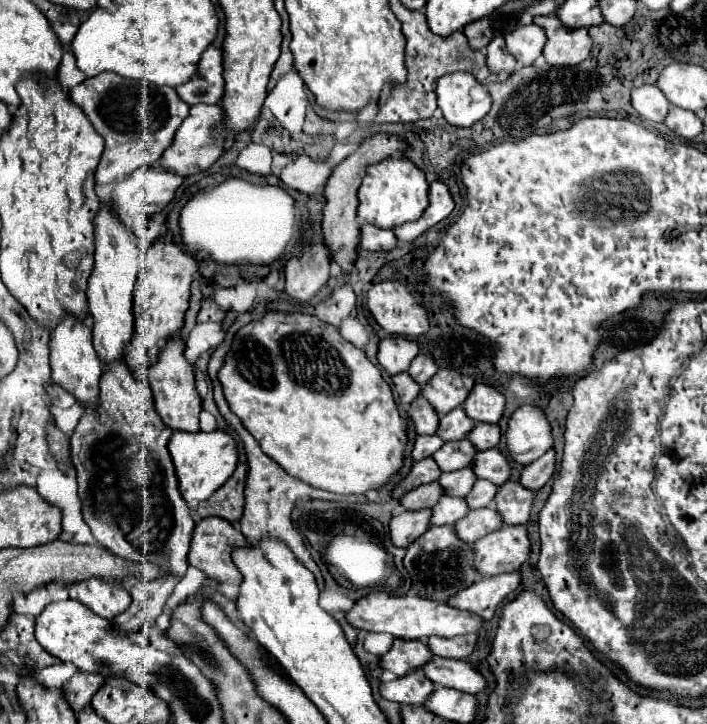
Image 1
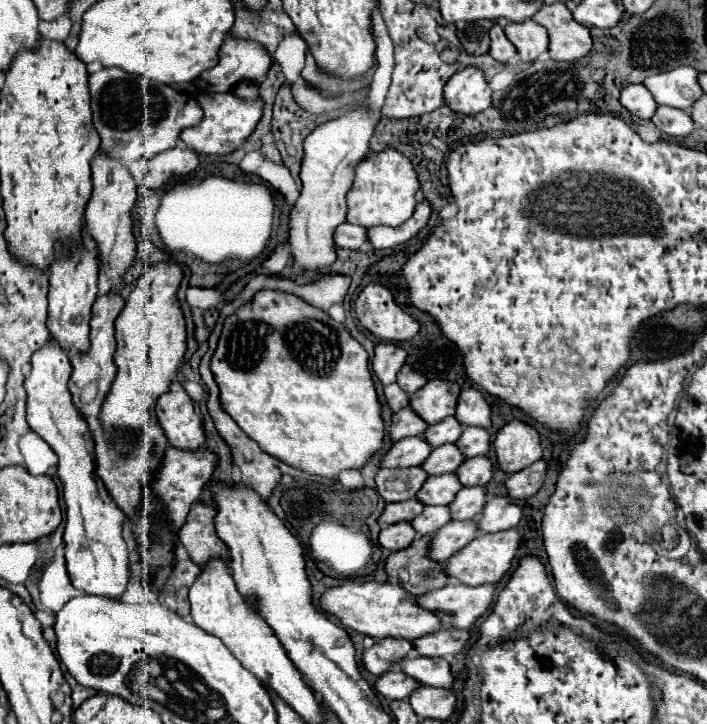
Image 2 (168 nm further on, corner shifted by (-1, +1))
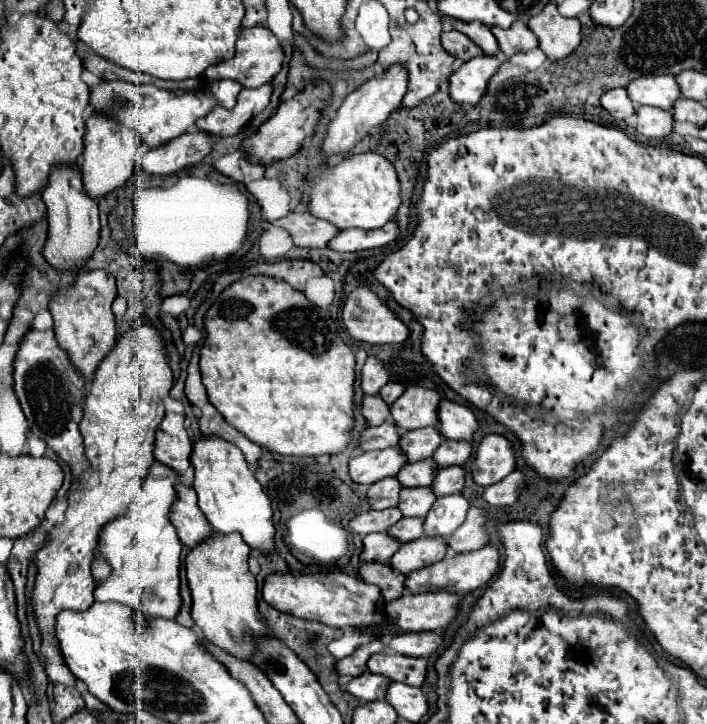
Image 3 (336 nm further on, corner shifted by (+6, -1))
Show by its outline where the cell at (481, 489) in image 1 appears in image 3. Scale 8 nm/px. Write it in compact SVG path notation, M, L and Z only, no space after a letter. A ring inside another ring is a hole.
M461 493L439 497L433 511L425 517L425 535L447 539L465 521L467 509L469 501Z

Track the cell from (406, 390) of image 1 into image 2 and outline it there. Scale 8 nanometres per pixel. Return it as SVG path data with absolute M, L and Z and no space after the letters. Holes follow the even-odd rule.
M396 383L384 387L384 397L386 397L386 403L392 409L392 413L396 413L398 409L408 407L408 395Z

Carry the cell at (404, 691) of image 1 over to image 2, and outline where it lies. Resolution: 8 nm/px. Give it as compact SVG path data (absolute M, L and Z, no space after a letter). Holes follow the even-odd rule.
M390 669L390 673L380 675L374 683L374 689L386 699L408 699L416 687L420 687L420 683L416 683L412 677L404 677L400 669Z

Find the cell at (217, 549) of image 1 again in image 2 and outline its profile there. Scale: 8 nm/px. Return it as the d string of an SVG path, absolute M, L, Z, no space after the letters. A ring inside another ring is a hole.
M198 501L198 505L192 505L188 513L184 531L178 533L178 541L198 565L204 565L212 557L226 557L228 553L228 547L216 535L214 515L216 509L212 505Z

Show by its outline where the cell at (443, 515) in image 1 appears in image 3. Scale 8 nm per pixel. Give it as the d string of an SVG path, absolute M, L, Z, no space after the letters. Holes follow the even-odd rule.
M403 517L401 523L395 523L395 525L389 529L389 533L391 533L395 539L399 539L401 543L409 543L409 541L415 541L415 539L423 537L423 533L425 533L423 523L425 523L425 521L419 519L419 517Z

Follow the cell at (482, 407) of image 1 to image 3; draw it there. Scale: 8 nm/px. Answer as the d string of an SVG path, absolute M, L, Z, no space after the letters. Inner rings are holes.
M443 399L439 405L439 431L445 435L445 439L471 439L477 431L479 423L471 411L471 407Z

